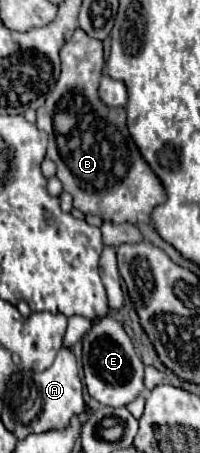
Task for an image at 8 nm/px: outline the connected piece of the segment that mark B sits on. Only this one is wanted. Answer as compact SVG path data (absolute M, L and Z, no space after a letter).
M76 29L74 35L62 45L60 51L62 73L54 87L54 91L46 97L46 103L36 111L36 127L48 135L48 151L50 157L58 165L56 177L62 181L64 191L74 197L74 207L82 213L98 215L110 223L138 223L138 215L148 215L152 209L166 201L166 189L152 167L144 161L138 145L128 133L126 127L126 109L124 107L108 107L98 97L98 83L104 69L104 51L102 41L88 37L82 29Z

